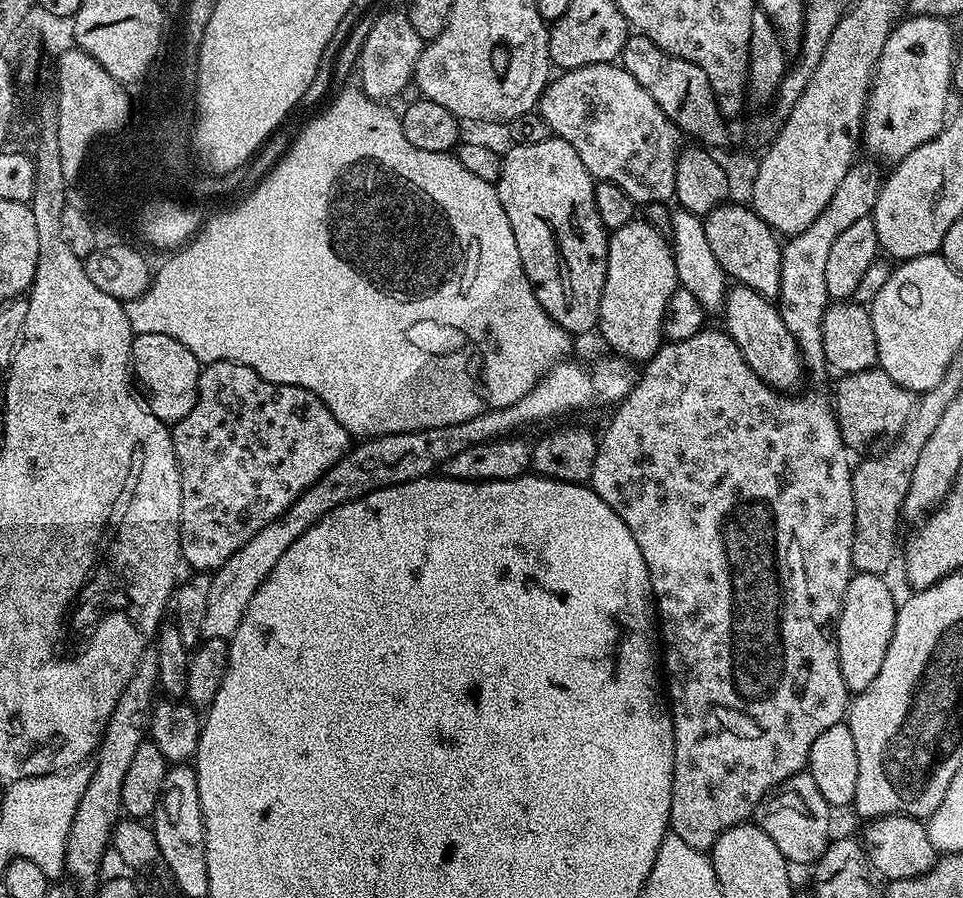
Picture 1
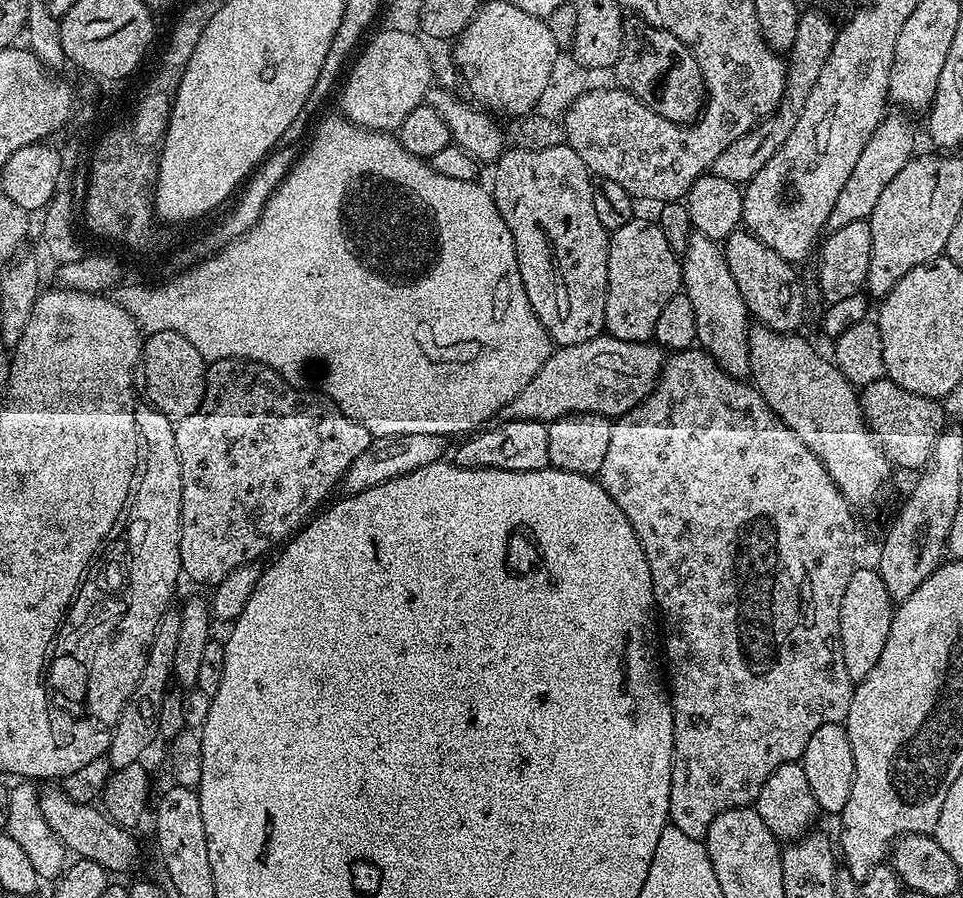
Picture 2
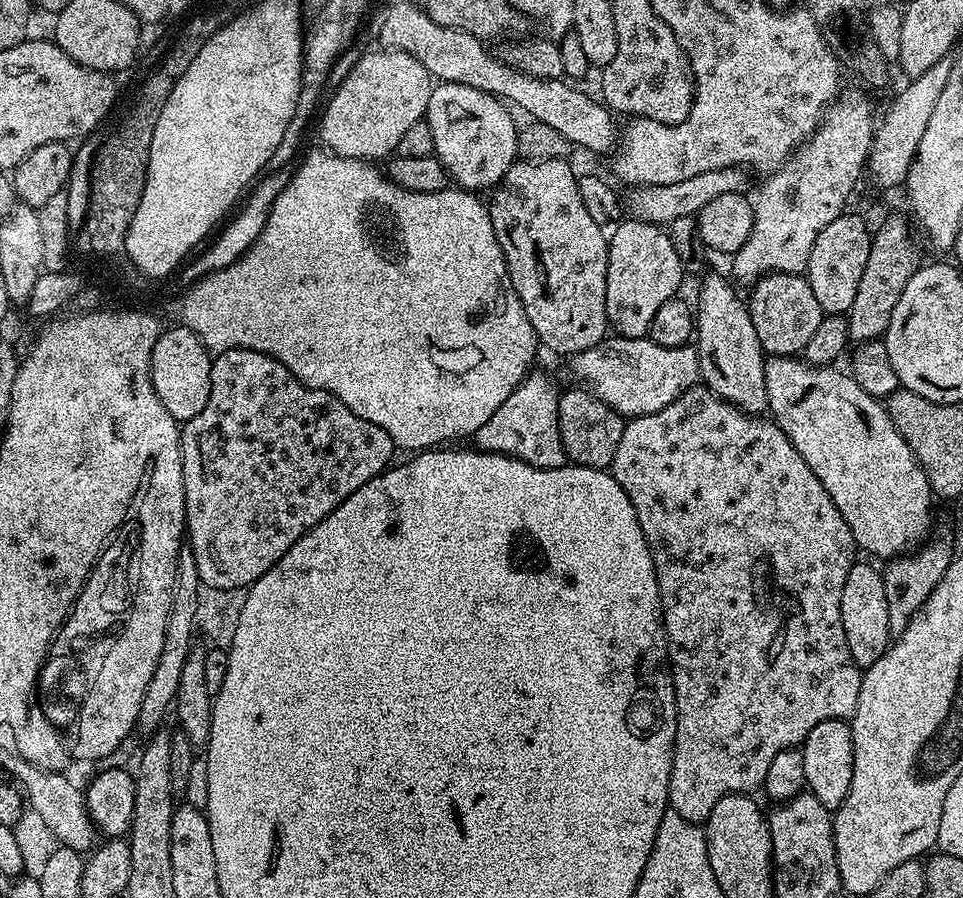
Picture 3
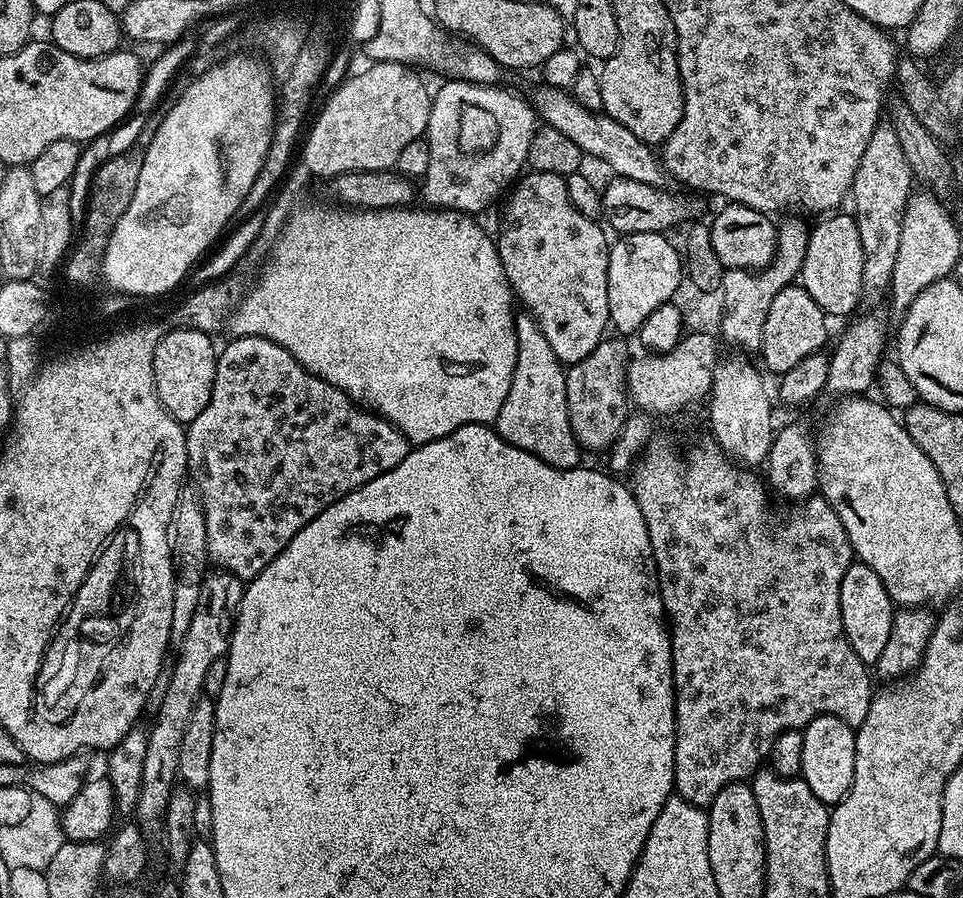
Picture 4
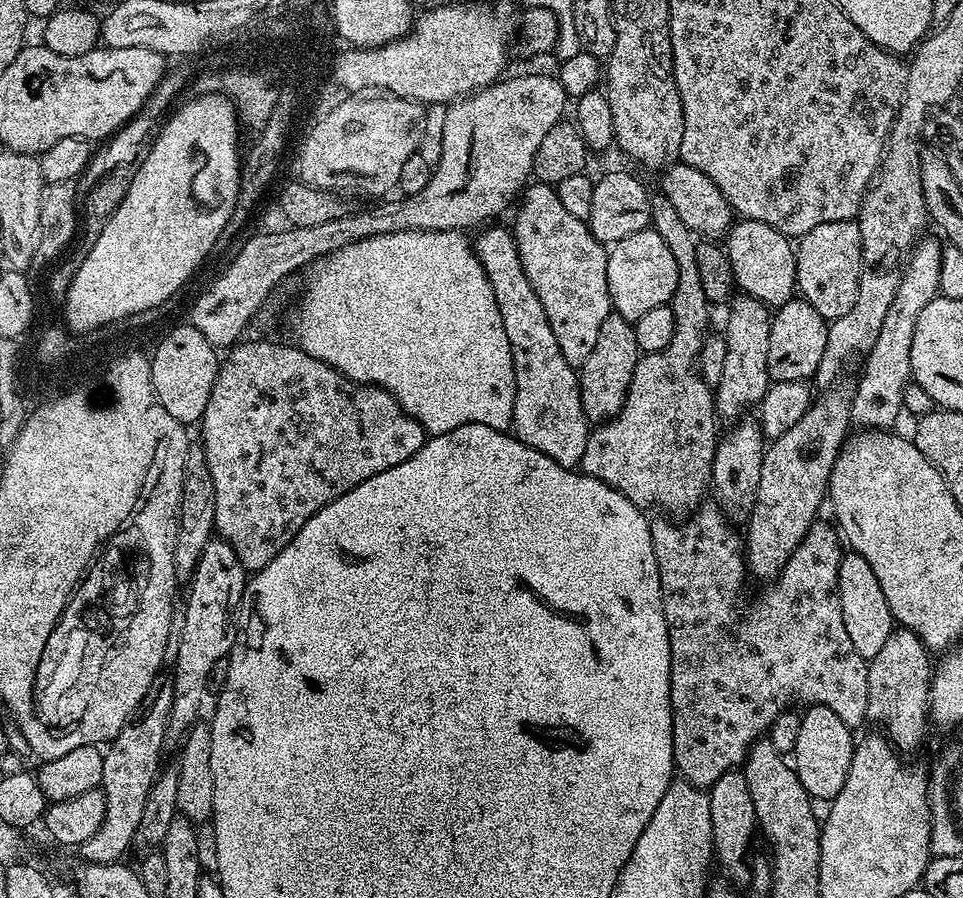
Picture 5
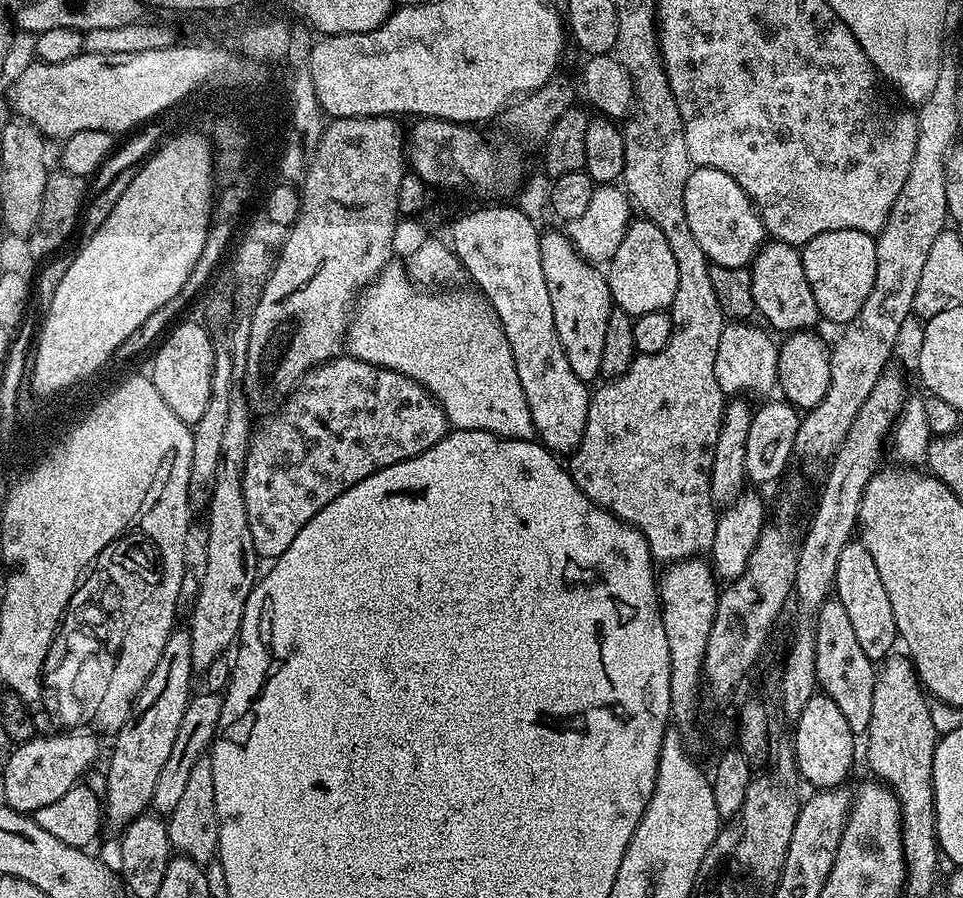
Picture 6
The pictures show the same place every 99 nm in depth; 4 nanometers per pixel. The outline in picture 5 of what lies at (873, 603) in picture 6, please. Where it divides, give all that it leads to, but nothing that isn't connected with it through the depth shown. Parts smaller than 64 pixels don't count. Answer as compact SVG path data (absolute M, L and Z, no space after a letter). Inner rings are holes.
M854 551L841 555L838 566L838 590L842 622L846 622L846 634L850 634L850 643L854 645L854 650L858 650L858 654L862 654L864 660L872 660L874 654L882 650L886 638L890 638L894 621L890 606L886 602L886 594L882 594L882 586L878 586L878 578L874 575L870 562L866 562L866 558Z

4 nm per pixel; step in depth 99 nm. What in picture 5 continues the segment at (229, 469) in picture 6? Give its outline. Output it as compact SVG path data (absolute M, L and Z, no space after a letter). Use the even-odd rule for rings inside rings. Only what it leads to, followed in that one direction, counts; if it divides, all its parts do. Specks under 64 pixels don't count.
M222 538L209 540L202 550L200 560L191 573L192 589L186 595L186 622L183 625L176 674L171 675L174 686L174 702L170 706L170 718L166 726L165 745L179 745L188 735L189 728L197 723L204 695L210 692L208 679L214 662L225 659L231 653L238 631L240 599L244 597L246 569L235 550Z

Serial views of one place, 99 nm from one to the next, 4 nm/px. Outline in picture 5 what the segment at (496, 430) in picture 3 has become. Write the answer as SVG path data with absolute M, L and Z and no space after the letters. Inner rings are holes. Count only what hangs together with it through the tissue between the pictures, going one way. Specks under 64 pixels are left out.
M507 227L488 228L477 240L474 240L476 257L482 262L486 278L494 290L494 298L498 302L498 314L502 314L502 326L506 326L506 338L510 342L516 389L514 390L514 414L511 431L516 439L526 446L546 454L563 468L575 469L579 465L582 454L586 454L586 442L590 431L590 421L584 415L580 401L580 377L577 369L558 350L558 342L554 339L554 330L550 330L550 322L546 318L546 310L542 310L542 302L538 302L538 294L526 278L522 270L522 262L518 258L518 246Z

